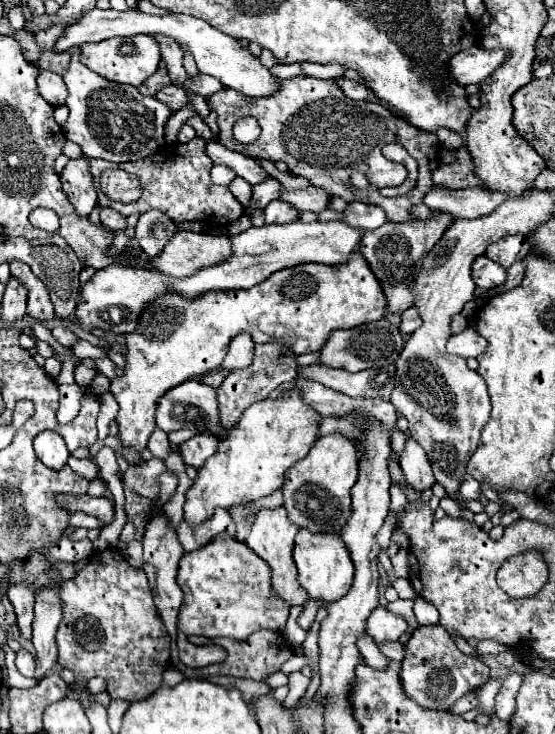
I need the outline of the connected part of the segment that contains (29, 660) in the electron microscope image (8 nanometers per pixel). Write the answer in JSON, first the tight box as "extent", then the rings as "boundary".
{"extent":[15,650,35,676],"boundary":[[[21,650],[19,654],[17,654],[17,658],[15,658],[15,666],[17,666],[17,670],[23,674],[23,676],[33,676],[33,672],[35,672],[35,658],[33,658],[33,654],[29,654],[27,650]]]}

